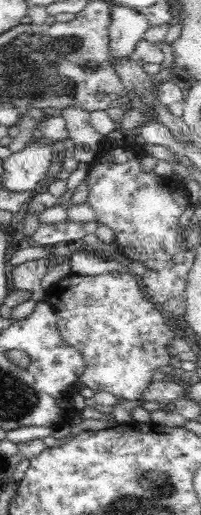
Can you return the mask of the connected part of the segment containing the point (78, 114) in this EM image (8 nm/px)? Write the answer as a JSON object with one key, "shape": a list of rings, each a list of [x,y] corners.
{"shape":[[[65,107],[61,109],[65,118],[68,137],[77,145],[85,145],[90,151],[97,151],[103,136],[89,122],[89,111],[80,107]]]}

